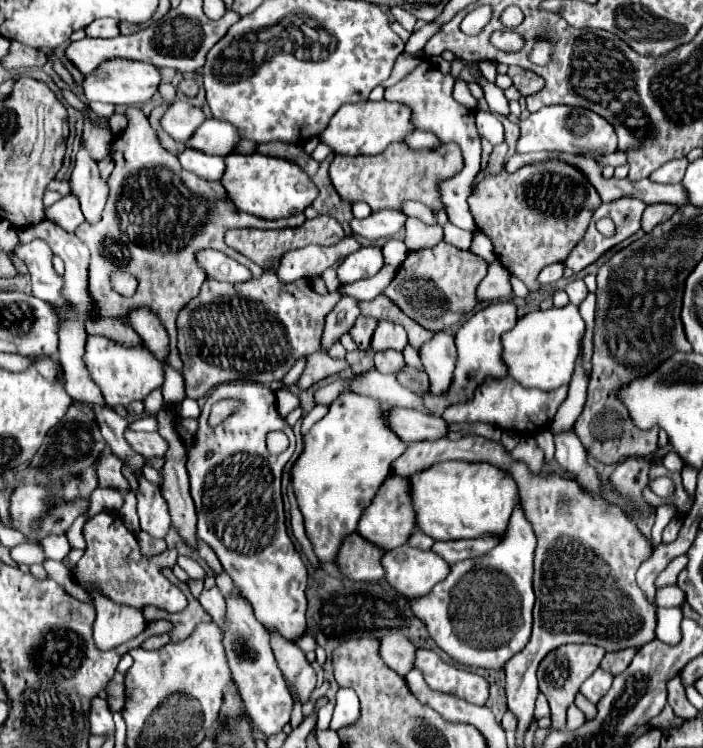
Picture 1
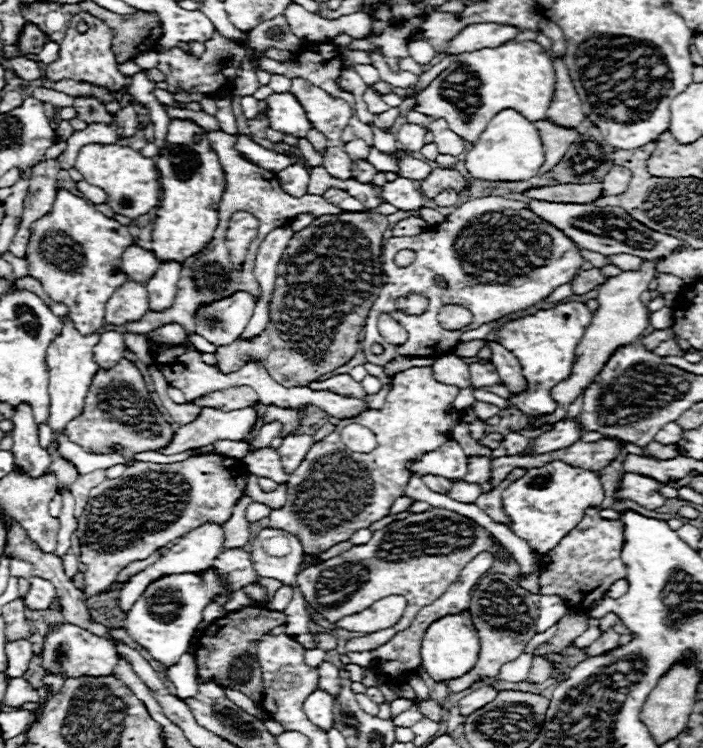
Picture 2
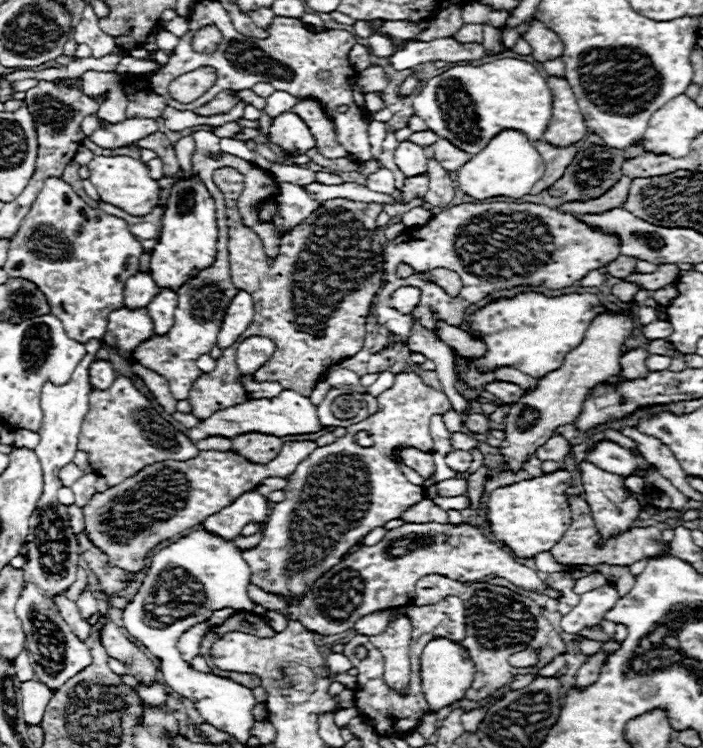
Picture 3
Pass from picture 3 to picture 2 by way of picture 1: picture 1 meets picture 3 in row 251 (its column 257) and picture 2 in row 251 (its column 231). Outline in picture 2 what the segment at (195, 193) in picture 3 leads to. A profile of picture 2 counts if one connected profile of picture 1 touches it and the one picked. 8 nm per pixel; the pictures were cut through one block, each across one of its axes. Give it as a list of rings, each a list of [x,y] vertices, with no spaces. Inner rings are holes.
[[[180,118],[170,120],[166,142],[158,154],[156,164],[158,164],[158,172],[160,172],[160,184],[162,184],[162,204],[158,206],[158,216],[154,220],[152,250],[160,262],[164,262],[164,260],[184,262],[188,256],[198,254],[212,240],[212,234],[218,224],[218,202],[220,202],[220,196],[226,186],[224,170],[218,162],[216,152],[210,148],[210,142],[206,140],[206,130],[200,128],[192,120],[180,120]]]

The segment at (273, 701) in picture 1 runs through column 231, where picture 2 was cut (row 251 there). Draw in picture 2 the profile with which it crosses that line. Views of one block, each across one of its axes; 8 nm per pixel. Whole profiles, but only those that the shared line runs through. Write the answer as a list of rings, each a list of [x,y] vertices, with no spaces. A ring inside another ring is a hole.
[[[530,200],[530,210],[536,216],[542,216],[542,220],[548,220],[558,230],[566,232],[570,240],[574,240],[578,246],[588,248],[592,252],[600,252],[604,256],[610,254],[634,254],[640,258],[656,258],[656,256],[668,256],[676,246],[684,246],[682,240],[674,236],[666,236],[660,232],[652,232],[644,224],[630,218],[630,214],[622,212],[622,208],[598,208],[590,204],[562,204],[562,202],[544,202],[544,200]]]

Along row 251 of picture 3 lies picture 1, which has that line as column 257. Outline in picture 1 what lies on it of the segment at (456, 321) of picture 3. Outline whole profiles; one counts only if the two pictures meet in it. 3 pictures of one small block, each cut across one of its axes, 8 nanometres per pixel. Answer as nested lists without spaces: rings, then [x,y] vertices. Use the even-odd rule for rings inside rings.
[[[236,380],[228,382],[222,386],[216,386],[208,398],[206,404],[200,412],[200,430],[194,440],[194,450],[190,452],[190,458],[186,462],[188,474],[190,474],[190,492],[196,504],[196,514],[198,514],[198,538],[202,538],[218,556],[222,562],[224,570],[232,576],[234,584],[242,592],[242,596],[252,604],[256,618],[262,622],[266,632],[270,634],[280,634],[288,642],[296,642],[300,636],[306,634],[306,580],[308,572],[306,566],[296,552],[292,540],[288,538],[286,524],[284,524],[284,508],[282,508],[282,494],[280,494],[280,476],[284,464],[290,460],[294,452],[294,432],[286,424],[284,418],[278,416],[276,408],[276,394],[274,390],[258,384],[258,382],[246,382],[246,380]],[[224,398],[234,398],[240,402],[240,406],[218,426],[208,424],[210,408],[214,402],[224,400]],[[270,430],[282,430],[290,438],[290,446],[286,452],[272,456],[266,450],[266,434]],[[208,452],[212,452],[210,458]],[[248,454],[252,454],[252,470],[248,460]]]

